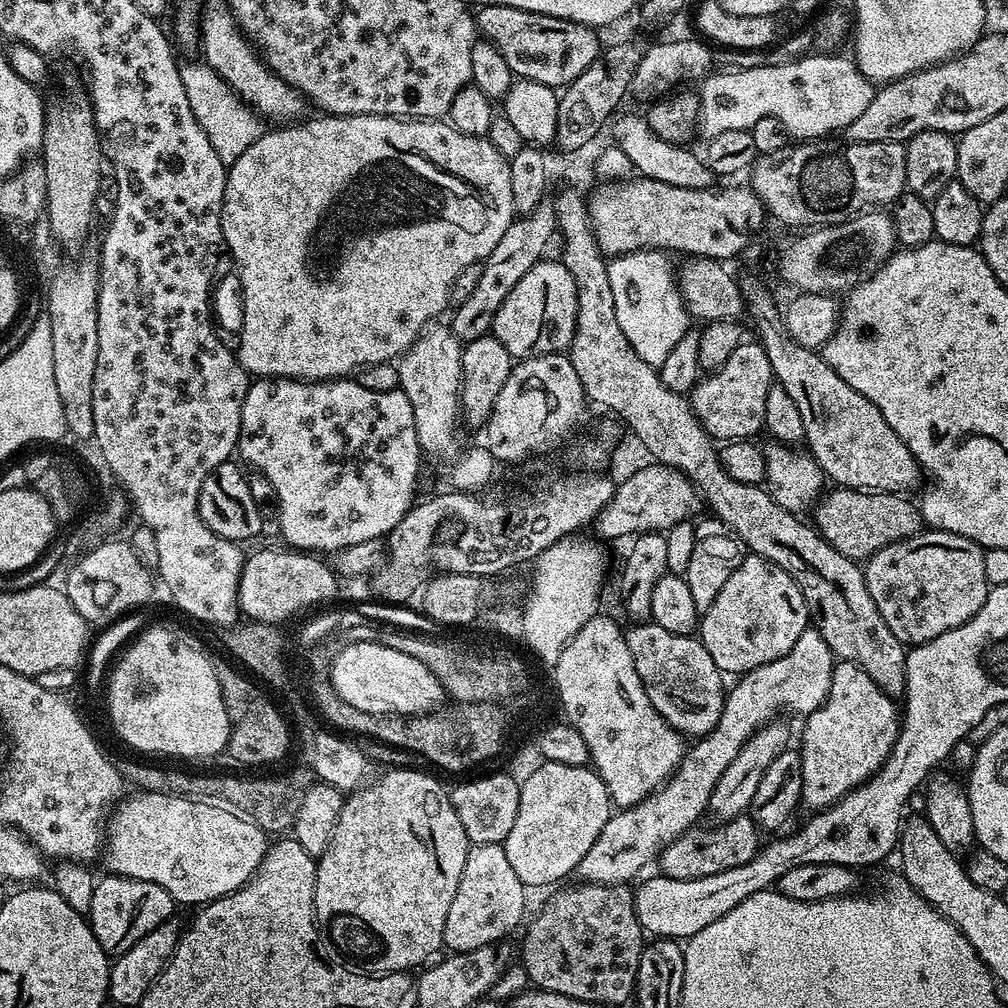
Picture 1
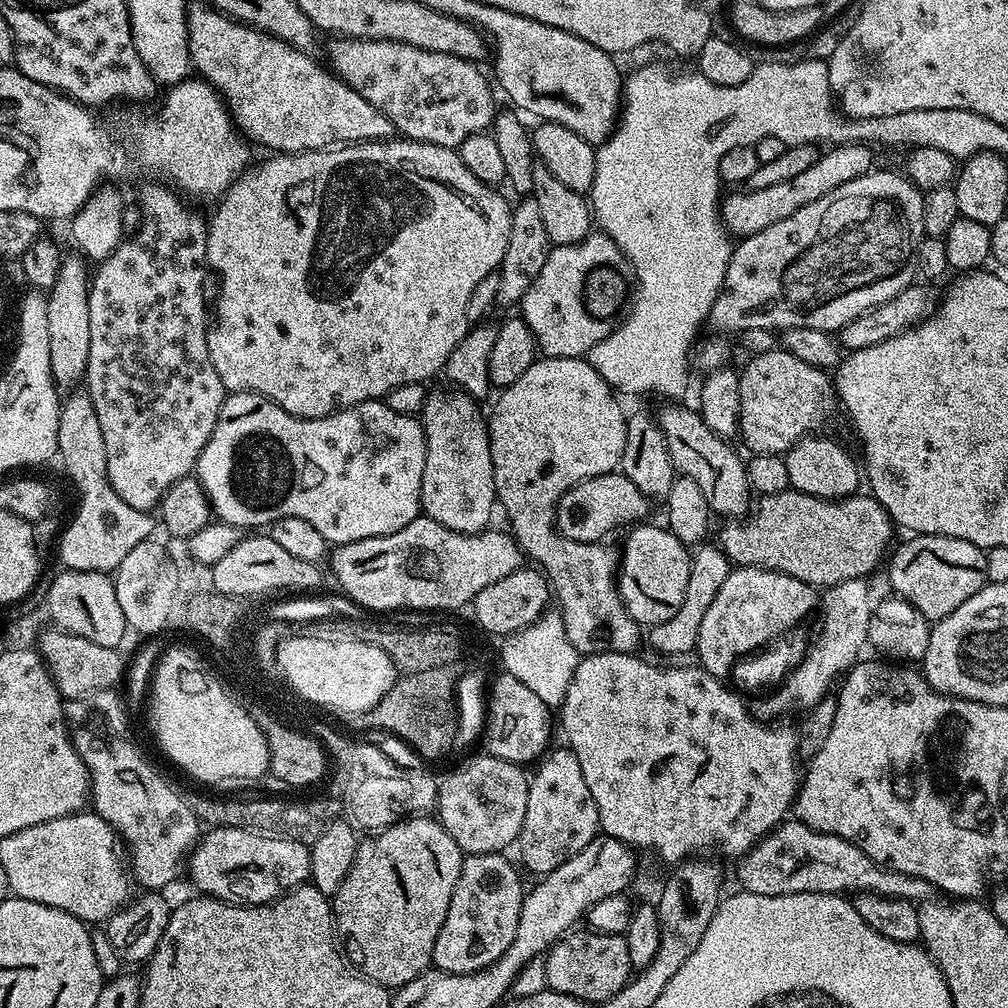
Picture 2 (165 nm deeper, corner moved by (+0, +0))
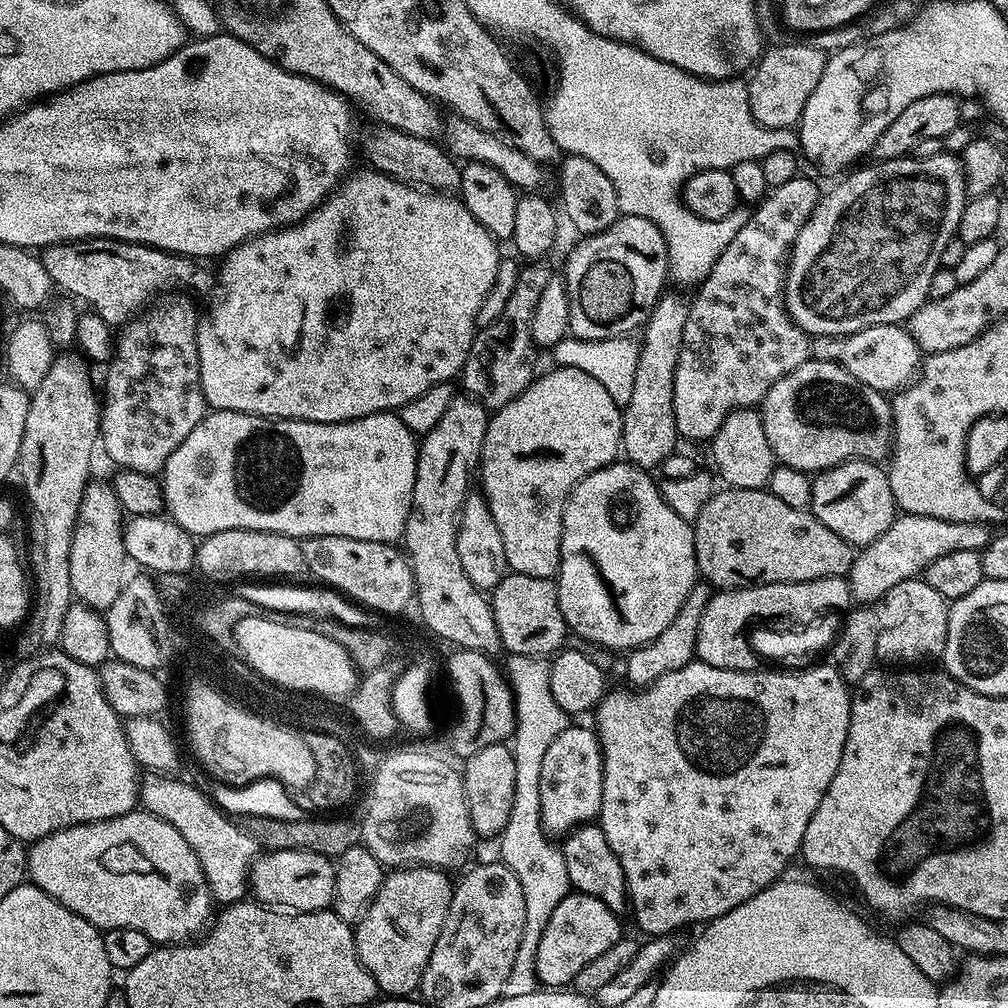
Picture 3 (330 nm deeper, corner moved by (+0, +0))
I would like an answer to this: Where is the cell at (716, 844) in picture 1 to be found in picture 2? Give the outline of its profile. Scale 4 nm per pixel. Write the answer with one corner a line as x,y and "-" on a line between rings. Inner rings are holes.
795,818
785,819
783,824
761,838
748,853
739,857
737,864
740,864
736,868
736,876
740,879
739,887
754,894
785,896
803,892
873,892
879,896
913,902
931,900
934,896
930,882
883,868
878,862
874,862
874,858
870,858
870,854
858,850
854,842
814,830

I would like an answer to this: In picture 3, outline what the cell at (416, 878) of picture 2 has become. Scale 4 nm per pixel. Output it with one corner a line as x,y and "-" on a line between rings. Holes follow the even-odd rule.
398,868
389,871
366,914
355,924
358,958
385,997
408,998
419,989
424,968
430,962
430,954
434,950
434,942
438,942
442,922
446,922
446,910
450,910
454,884
451,879
448,881
448,876
447,871
439,868

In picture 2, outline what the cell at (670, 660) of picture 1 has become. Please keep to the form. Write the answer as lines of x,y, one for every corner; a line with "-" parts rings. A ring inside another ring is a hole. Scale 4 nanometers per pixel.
549,356
547,358
538,358
530,366
530,370
526,370
526,374
522,374
522,378
518,378
518,382
514,382
510,387
503,389
499,393
500,396
496,400
496,405
492,408
492,416
487,417
488,421
488,437
490,438
490,454
492,455
492,465
494,466
494,486
496,487
496,499
499,507
504,507
504,512
508,515
507,527
510,529
510,535
525,557
539,571
543,572
550,585
551,595
560,605
558,611
562,622
566,626
566,638
570,638
570,646
574,646
574,650
584,656
593,656
599,652
631,652
637,651
636,647
642,644
642,628
636,623
636,620
624,605
624,599
620,597
620,589
618,587
618,552
612,548
607,548
607,543
597,542
595,544
576,544
570,538
566,538
558,531
556,527
556,506
560,503
560,499
566,494
566,490
573,488
575,484
582,483
583,480
589,480
595,476
601,476
607,472
615,472
620,468
620,459
624,453
626,446
626,430
628,429
628,421
626,412
620,409
617,393
602,378
602,374
598,374
598,370
594,370
594,366
589,364
587,359
571,356
570,358
562,358
561,356

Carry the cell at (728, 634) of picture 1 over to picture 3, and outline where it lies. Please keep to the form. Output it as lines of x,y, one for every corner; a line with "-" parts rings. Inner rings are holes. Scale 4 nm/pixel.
843,576
818,578
810,582
755,584
749,588
726,588
717,591
708,599
708,605
702,614
702,622
698,622
696,654
699,663
734,670
738,667
736,639
740,635
743,637
750,626
757,622
793,620
791,622
793,625
801,626
810,623
813,618
825,612
835,613
844,607
847,609
852,603
852,591

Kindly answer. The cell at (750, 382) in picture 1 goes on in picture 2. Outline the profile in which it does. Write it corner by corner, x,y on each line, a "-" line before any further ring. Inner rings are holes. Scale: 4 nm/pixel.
775,347
758,353
740,372
742,406
738,436
744,439
747,451
758,456
783,456
803,436
823,429
820,427
838,408
833,377
825,369
811,368
802,358
794,358
783,347

